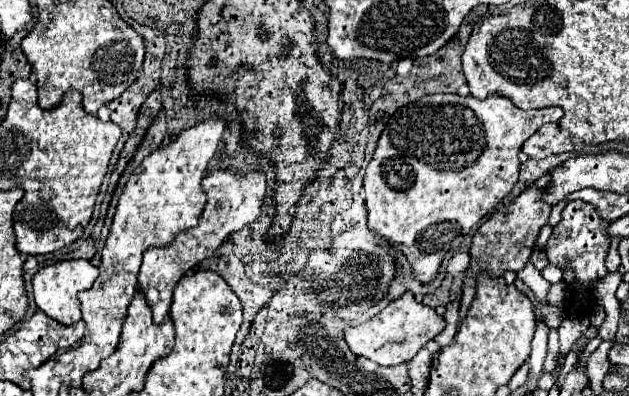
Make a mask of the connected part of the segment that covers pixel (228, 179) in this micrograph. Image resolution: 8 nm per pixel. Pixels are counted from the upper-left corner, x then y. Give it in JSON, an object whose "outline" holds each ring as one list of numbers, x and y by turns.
{"outline":[[217,170,209,172,201,182,201,189,206,194,207,204,205,210,199,218,199,224,191,230,185,230,177,236,177,240,171,244,171,250,157,250,149,248,143,254,143,264,139,270,139,292,147,294,149,288,155,288,159,292,157,304,149,304,153,312,153,322,161,324,169,316,169,306,171,306,171,296,175,284,199,262,205,258,211,258,213,252,233,234,239,232,243,226,251,224,259,212,261,212,261,202,265,196,265,176,259,172,249,172,245,176,239,176,231,170]]}

